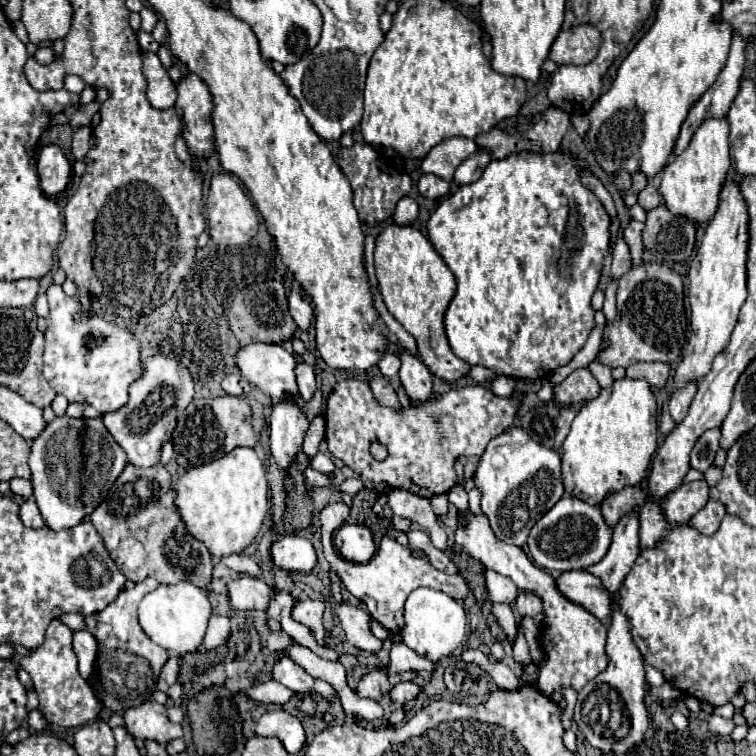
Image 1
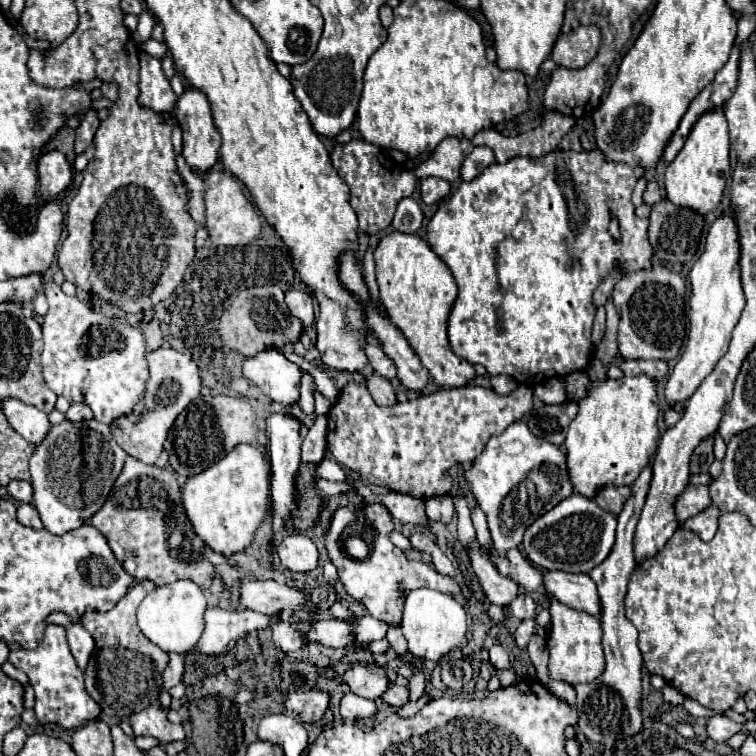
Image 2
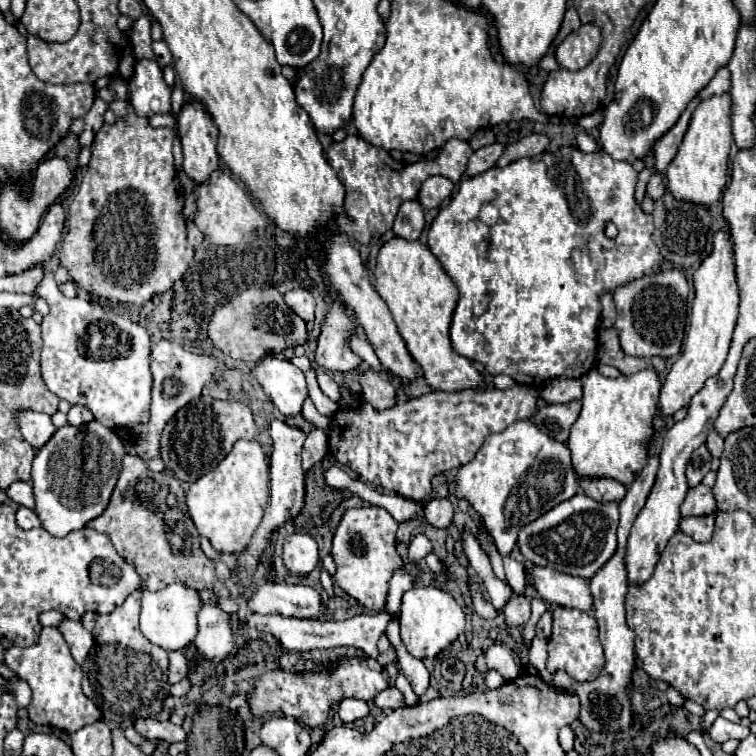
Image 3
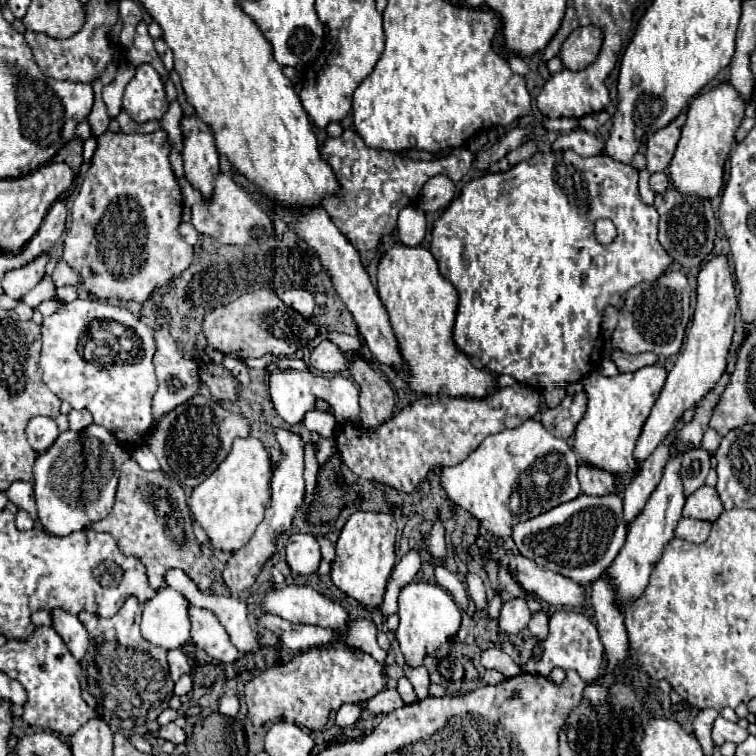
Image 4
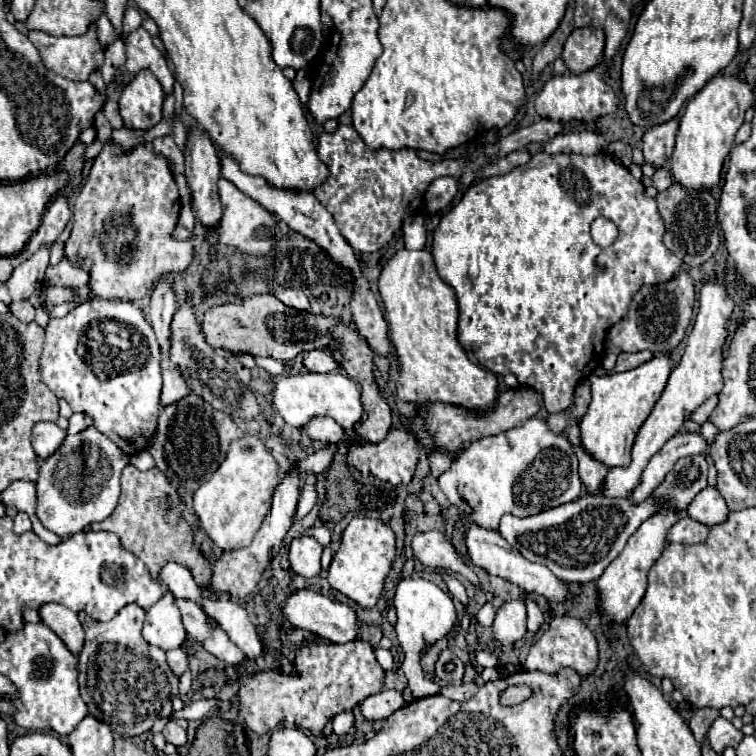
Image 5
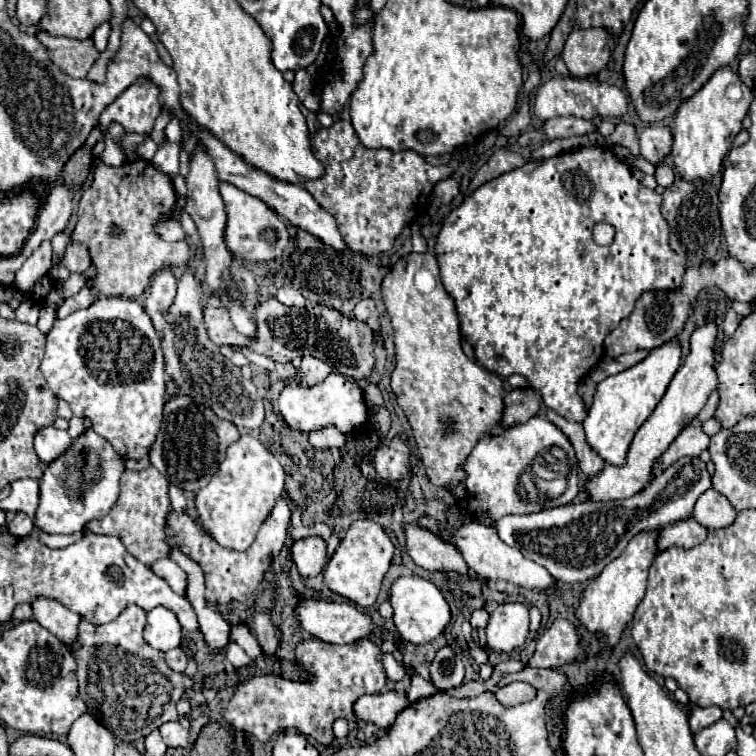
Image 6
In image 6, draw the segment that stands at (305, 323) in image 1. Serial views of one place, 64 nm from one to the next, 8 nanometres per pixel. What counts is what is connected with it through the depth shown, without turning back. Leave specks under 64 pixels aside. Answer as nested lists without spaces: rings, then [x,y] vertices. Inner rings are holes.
[[[290,284],[282,286],[282,288],[278,290],[276,298],[278,298],[282,304],[286,304],[286,306],[296,306],[296,308],[302,308],[302,306],[306,304],[306,298],[300,294],[300,290],[294,288],[294,286],[290,286]]]

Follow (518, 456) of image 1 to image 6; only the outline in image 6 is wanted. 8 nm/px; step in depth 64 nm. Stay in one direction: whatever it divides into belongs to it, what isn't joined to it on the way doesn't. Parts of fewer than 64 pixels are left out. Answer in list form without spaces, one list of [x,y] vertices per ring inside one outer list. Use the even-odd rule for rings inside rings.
[[[534,416],[524,424],[510,426],[502,430],[498,436],[484,436],[476,442],[472,452],[462,464],[464,480],[452,486],[448,492],[454,496],[458,506],[468,510],[478,522],[492,526],[506,514],[532,514],[542,512],[546,508],[556,508],[562,504],[570,504],[578,492],[578,460],[574,456],[574,448],[570,440],[562,434],[558,426],[554,426],[548,418]],[[566,478],[568,488],[564,494],[550,498],[542,494],[542,488],[536,488],[534,480],[554,480]]]

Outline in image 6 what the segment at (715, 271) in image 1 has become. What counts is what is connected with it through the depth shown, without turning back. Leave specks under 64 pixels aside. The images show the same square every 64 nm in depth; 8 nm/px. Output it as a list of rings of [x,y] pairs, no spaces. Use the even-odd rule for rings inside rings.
[[[716,298],[708,300],[706,322],[692,332],[692,336],[690,336],[690,352],[684,358],[684,362],[678,368],[678,372],[674,374],[674,378],[670,380],[666,394],[662,396],[662,400],[658,402],[658,406],[654,408],[650,418],[636,432],[636,436],[632,440],[632,446],[628,450],[626,464],[624,466],[606,464],[604,470],[598,476],[588,480],[586,482],[588,498],[598,500],[598,502],[606,502],[606,500],[630,498],[630,496],[642,492],[650,484],[650,478],[652,478],[650,470],[652,470],[654,460],[658,460],[660,454],[682,432],[682,428],[692,418],[696,418],[696,414],[704,408],[708,396],[714,390],[718,390],[718,376],[716,376],[716,370],[714,370],[714,364],[716,364],[716,350],[714,348],[716,348],[716,342],[718,342],[718,304],[720,302]]]

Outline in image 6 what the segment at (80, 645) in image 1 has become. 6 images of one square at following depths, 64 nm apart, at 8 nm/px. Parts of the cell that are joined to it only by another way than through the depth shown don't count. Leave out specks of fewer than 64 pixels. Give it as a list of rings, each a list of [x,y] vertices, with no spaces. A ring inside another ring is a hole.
[[[38,598],[32,602],[34,620],[40,622],[46,630],[50,630],[54,636],[58,636],[66,646],[74,646],[78,638],[78,624],[80,616],[66,606],[62,606],[58,600],[50,598]]]

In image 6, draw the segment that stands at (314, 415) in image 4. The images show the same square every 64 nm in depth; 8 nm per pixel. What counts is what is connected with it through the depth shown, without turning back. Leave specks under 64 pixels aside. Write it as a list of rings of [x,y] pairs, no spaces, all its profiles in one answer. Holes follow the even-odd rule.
[[[320,428],[316,432],[310,432],[310,444],[314,448],[342,448],[344,446],[344,434],[338,428]]]

